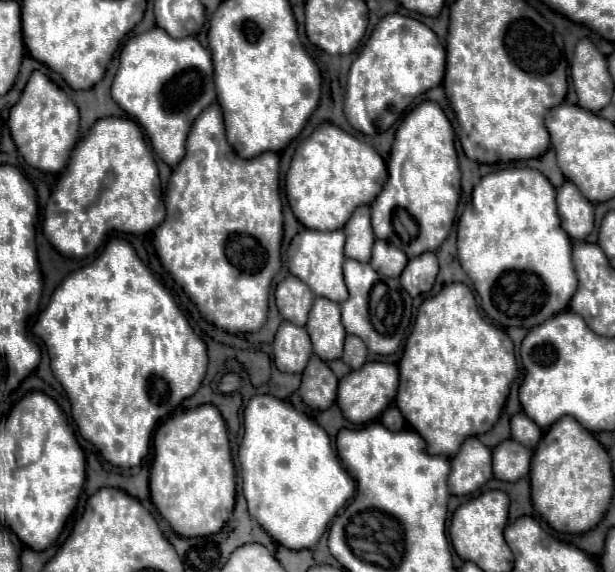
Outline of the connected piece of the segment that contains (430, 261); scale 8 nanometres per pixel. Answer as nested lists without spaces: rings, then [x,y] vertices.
[[[422,253],[408,261],[406,269],[400,275],[400,285],[410,293],[410,297],[416,297],[420,293],[428,293],[434,287],[436,275],[438,275],[436,253]]]

